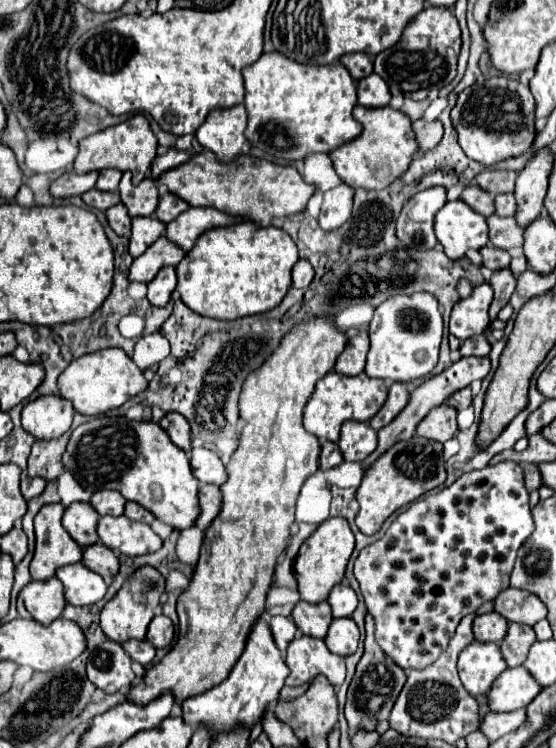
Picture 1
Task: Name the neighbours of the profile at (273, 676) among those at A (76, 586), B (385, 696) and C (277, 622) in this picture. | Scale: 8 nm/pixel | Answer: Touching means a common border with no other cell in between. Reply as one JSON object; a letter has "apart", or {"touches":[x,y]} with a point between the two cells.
{"A":"apart","B":"apart","C":{"touches":[274,641]}}

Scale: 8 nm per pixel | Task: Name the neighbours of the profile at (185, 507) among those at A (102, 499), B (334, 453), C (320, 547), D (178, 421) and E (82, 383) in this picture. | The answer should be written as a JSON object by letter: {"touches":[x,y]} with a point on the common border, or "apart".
{"A":{"touches":[113,491]},"B":"apart","C":"apart","D":{"touches":[171,439]},"E":{"touches":[97,415]}}

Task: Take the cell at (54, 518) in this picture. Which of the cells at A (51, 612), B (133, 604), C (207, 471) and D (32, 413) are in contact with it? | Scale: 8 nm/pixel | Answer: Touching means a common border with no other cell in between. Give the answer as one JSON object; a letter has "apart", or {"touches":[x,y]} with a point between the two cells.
{"A":{"touches":[46,579]},"B":"apart","C":"apart","D":"apart"}

